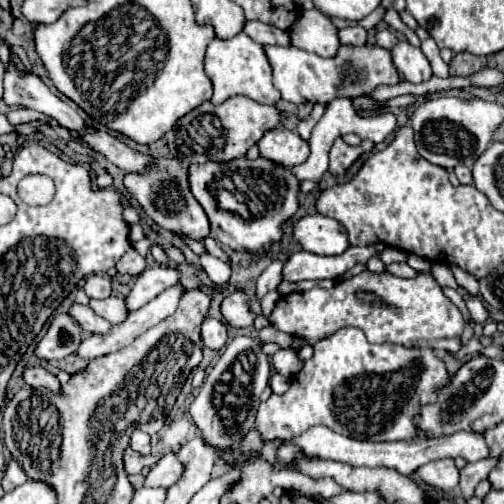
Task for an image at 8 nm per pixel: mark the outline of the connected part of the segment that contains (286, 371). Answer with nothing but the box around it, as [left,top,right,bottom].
[272,349,302,377]

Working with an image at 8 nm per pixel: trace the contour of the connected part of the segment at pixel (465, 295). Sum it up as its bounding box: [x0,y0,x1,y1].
[458,287,488,323]

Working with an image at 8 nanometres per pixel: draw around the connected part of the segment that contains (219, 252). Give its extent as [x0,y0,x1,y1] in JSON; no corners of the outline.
[203,236,229,263]

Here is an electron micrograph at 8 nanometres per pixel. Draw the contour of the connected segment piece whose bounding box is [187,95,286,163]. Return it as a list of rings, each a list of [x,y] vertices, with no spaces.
[[[242,95],[230,97],[222,105],[214,105],[212,101],[206,101],[206,103],[202,103],[187,116],[190,118],[191,123],[193,118],[206,113],[212,113],[212,115],[218,113],[218,117],[222,121],[222,127],[226,129],[226,149],[224,149],[224,155],[222,155],[222,163],[238,159],[238,157],[244,157],[246,151],[264,137],[266,131],[276,129],[286,119],[282,109],[278,109],[276,105],[262,105],[262,103],[258,103],[254,99],[248,99],[248,97],[242,97]]]

